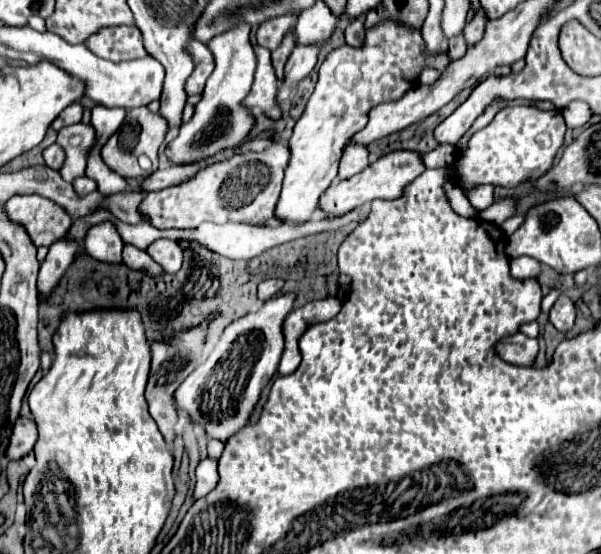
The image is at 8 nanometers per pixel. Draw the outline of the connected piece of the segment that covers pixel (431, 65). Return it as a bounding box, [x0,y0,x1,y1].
[276,19,450,221]

